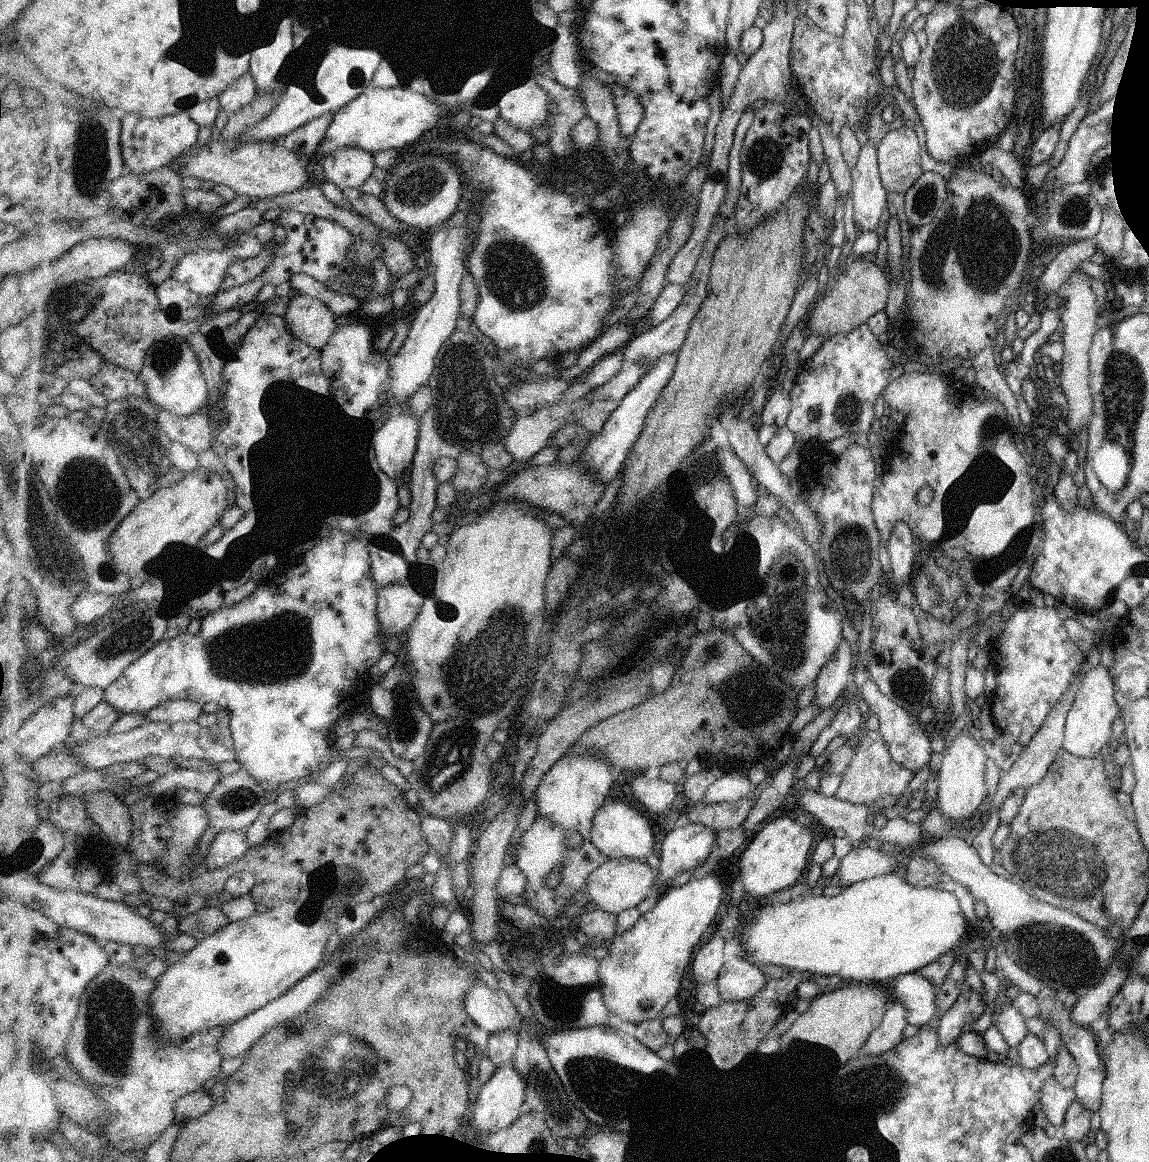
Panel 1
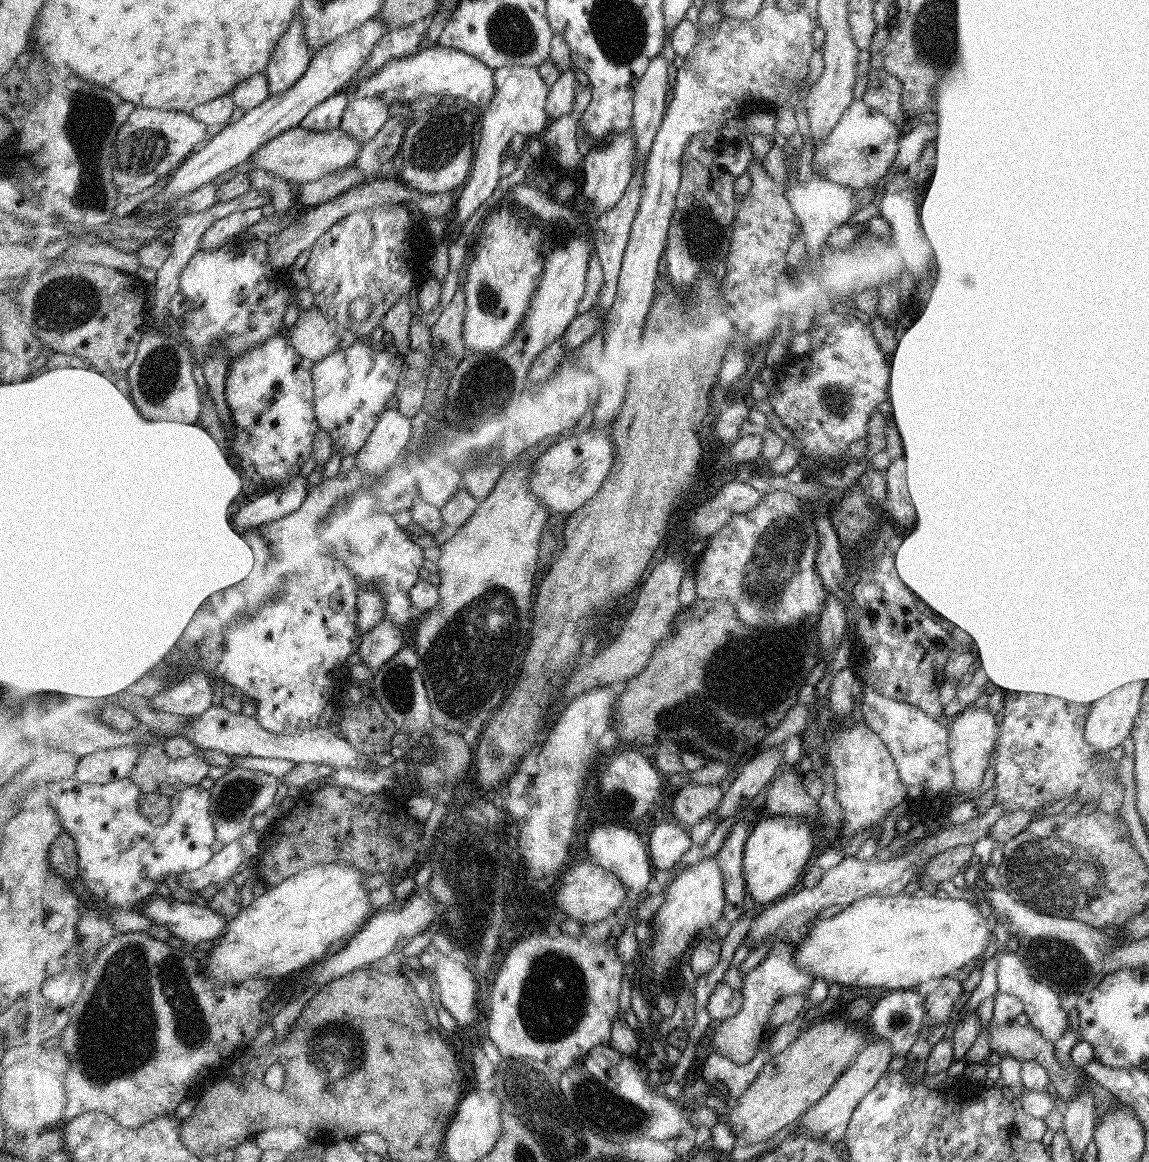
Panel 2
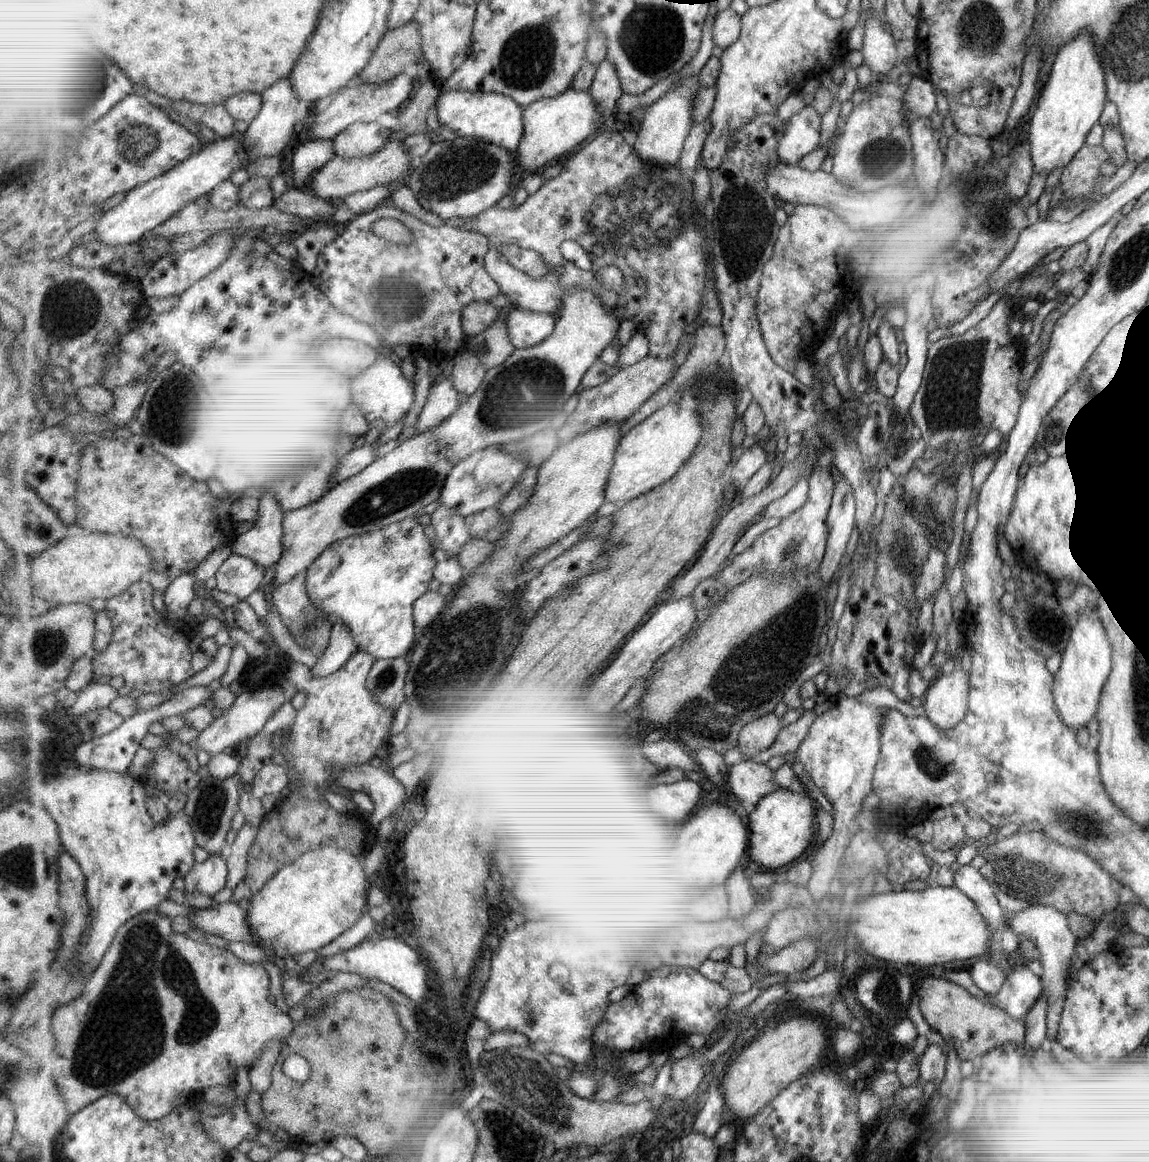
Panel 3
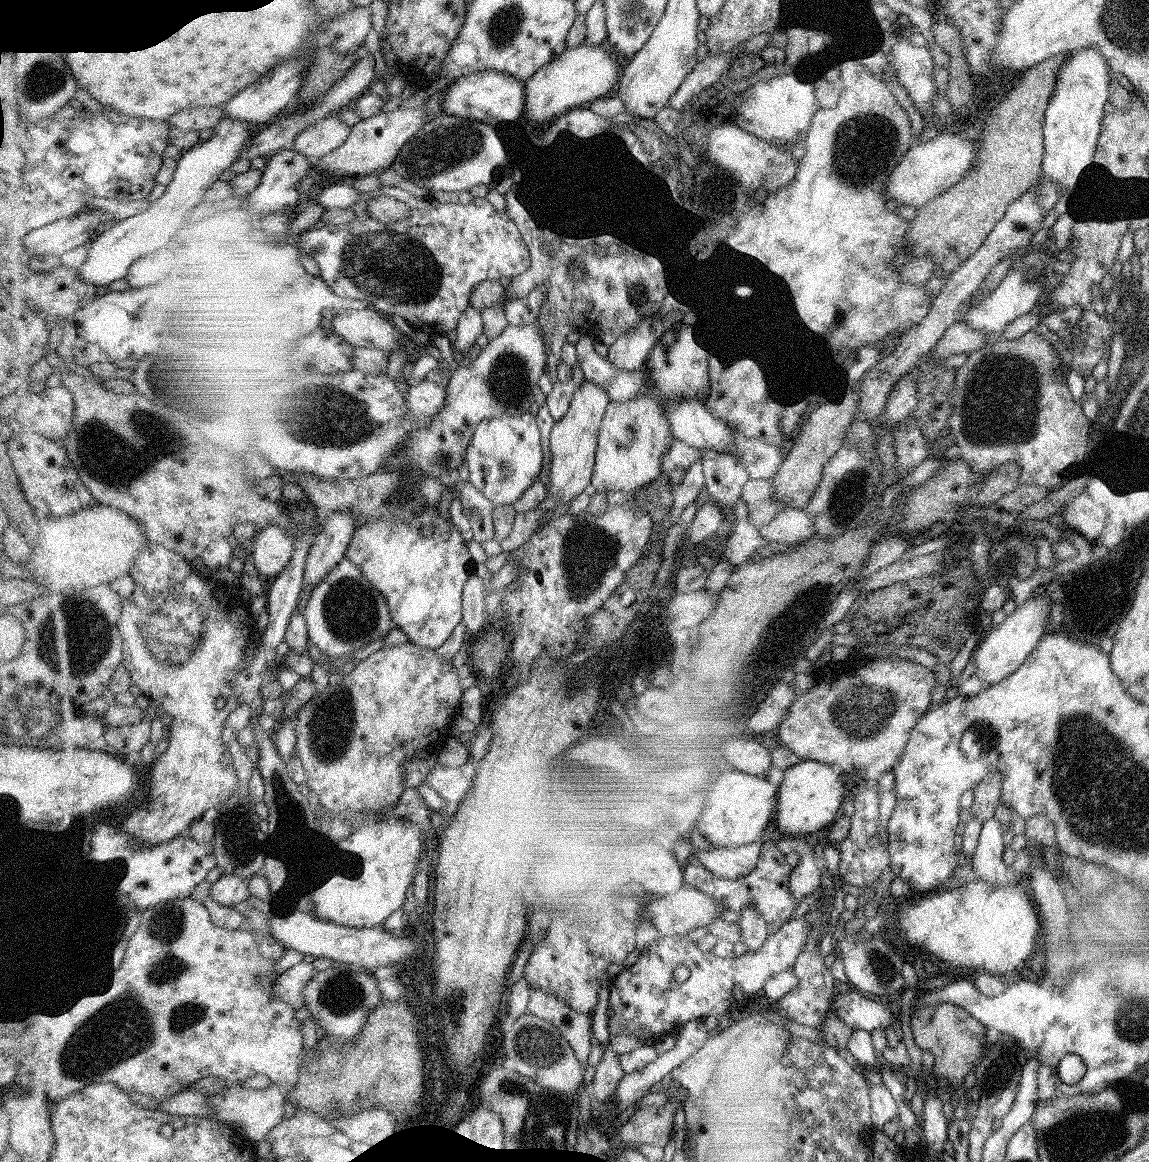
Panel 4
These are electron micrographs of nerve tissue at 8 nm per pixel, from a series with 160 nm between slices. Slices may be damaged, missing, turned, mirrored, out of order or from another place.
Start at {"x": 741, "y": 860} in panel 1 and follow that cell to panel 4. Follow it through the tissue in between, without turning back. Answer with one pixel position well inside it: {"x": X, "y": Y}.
{"x": 811, "y": 796}

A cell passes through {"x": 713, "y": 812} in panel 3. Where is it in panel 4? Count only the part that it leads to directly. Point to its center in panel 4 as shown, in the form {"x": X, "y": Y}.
{"x": 741, "y": 802}

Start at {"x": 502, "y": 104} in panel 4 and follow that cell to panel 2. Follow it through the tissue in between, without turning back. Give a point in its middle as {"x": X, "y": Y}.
{"x": 439, "y": 70}

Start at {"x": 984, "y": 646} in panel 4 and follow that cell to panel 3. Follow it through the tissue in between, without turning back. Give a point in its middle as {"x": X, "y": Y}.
{"x": 944, "y": 704}

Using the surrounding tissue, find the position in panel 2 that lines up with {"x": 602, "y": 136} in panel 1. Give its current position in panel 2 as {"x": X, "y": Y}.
{"x": 561, "y": 119}

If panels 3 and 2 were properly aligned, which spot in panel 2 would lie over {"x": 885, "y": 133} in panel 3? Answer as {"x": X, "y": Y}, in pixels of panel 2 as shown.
{"x": 848, "y": 126}

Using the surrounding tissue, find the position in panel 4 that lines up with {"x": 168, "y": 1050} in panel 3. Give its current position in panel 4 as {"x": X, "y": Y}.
{"x": 169, "y": 1041}

